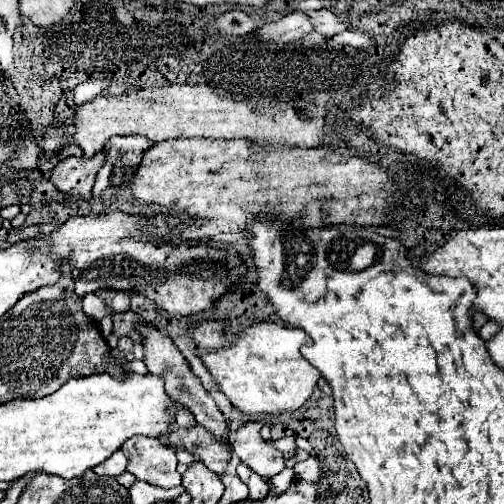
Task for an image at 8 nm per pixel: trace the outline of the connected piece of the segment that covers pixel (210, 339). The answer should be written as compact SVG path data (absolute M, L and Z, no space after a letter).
M206 321L206 323L198 323L196 329L192 329L192 337L196 341L198 347L202 349L220 349L224 347L224 339L222 339L222 325L224 321Z

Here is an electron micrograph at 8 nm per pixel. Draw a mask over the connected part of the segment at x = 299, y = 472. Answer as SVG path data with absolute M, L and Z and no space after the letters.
M308 457L306 461L300 461L294 465L294 475L296 479L308 479L308 481L320 481L322 477L322 469L320 469L320 461L316 457Z

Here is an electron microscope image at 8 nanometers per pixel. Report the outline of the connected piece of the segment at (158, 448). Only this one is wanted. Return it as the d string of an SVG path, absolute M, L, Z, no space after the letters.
M132 437L128 443L122 445L122 451L128 457L128 471L136 479L148 481L162 489L180 485L182 477L176 471L176 455L158 439Z

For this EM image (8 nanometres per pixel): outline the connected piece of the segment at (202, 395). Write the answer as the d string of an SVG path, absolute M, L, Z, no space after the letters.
M138 321L134 325L134 329L142 335L142 345L144 345L144 363L148 367L150 373L156 373L156 375L162 375L166 379L166 393L174 399L174 401L180 401L180 405L184 405L186 409L192 411L194 419L198 425L202 425L204 429L208 429L218 441L228 441L228 423L222 415L222 411L218 409L216 401L212 399L212 395L204 389L200 377L196 377L184 355L178 351L178 347L172 343L172 339L168 335L164 335L162 331L158 331L152 323L146 323L146 321Z

